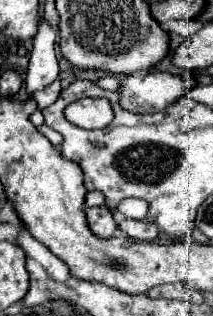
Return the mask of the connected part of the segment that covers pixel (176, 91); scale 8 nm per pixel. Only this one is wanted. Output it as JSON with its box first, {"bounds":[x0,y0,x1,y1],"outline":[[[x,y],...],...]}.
{"bounds":[120,72,196,114],"outline":[[[156,72],[146,76],[128,76],[122,80],[120,104],[130,112],[154,114],[166,110],[178,98],[186,96],[194,86],[196,78],[182,78],[170,72]]]}

